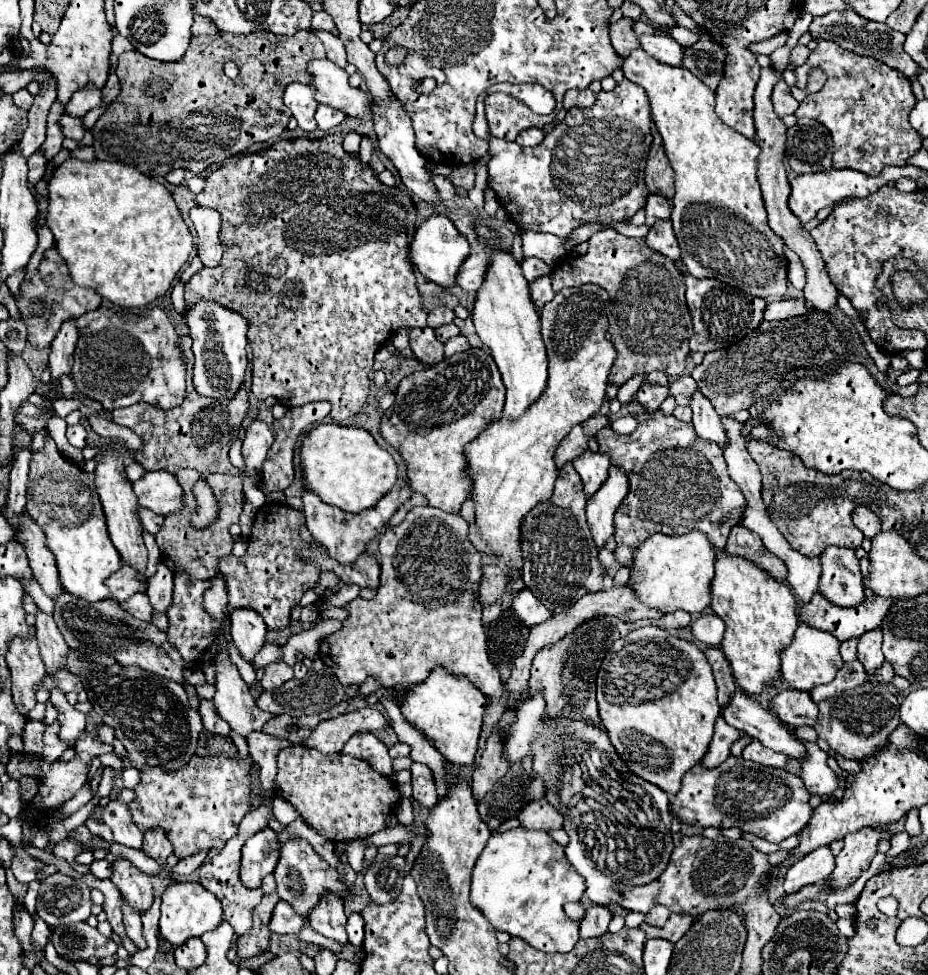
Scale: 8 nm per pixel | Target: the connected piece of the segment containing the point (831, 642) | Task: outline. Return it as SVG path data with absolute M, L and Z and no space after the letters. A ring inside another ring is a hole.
M800 623L794 633L794 641L788 645L788 649L782 651L782 679L798 691L812 691L816 685L830 683L836 677L838 669L844 665L838 647L840 641L834 635Z

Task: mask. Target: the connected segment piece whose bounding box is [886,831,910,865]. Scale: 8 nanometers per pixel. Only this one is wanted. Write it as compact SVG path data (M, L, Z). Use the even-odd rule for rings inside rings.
M906 831L896 833L896 835L890 837L890 849L886 851L886 865L892 863L892 859L894 859L896 855L900 855L900 853L908 847L908 839L910 839L910 835L908 835Z

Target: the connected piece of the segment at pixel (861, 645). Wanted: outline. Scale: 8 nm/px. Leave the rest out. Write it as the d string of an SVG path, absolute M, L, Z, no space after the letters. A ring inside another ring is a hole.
M874 629L874 631L858 637L858 661L864 665L868 675L874 675L874 671L884 663L880 629Z

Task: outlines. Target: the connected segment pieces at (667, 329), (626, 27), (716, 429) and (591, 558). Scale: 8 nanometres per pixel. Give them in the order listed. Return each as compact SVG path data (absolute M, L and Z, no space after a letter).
M602 229L588 239L588 253L580 257L566 257L566 261L558 261L552 269L552 289L558 293L562 287L582 287L586 283L598 285L608 291L610 305L608 305L608 319L610 329L606 335L612 337L614 349L618 349L618 357L614 361L614 369L610 369L610 385L624 385L630 377L650 371L662 371L668 379L678 379L686 367L686 357L690 353L688 341L694 335L690 313L686 309L684 299L684 279L668 257L654 253L646 247L644 239L632 239L616 233L614 229Z
M622 17L620 21L616 21L616 23L610 25L610 41L612 41L616 53L618 53L622 59L626 59L626 55L630 55L632 49L640 47L640 41L638 41L638 37L634 35L632 25L634 25L634 21L630 21L630 19L626 19L626 17Z
M696 391L694 397L692 397L692 411L694 411L694 419L692 419L692 425L694 425L694 431L700 439L704 441L712 441L716 445L720 445L722 449L726 447L726 431L722 429L722 421L718 417L718 413L714 411L714 407L710 405L710 401L700 393Z
M564 465L558 473L554 493L546 503L532 509L522 523L522 555L524 569L522 579L526 587L554 613L566 613L574 601L586 593L602 591L602 577L606 569L598 561L598 547L590 535L584 507L586 493L582 479L572 465Z

